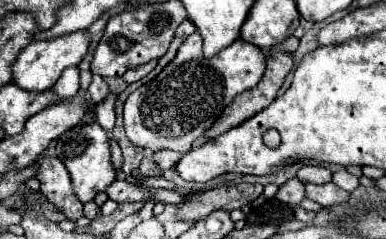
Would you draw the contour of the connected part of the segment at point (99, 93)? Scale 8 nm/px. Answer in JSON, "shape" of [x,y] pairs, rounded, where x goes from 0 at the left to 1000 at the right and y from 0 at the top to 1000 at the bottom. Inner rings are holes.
{"shape":[[[244,318],[238,351],[233,351],[233,368],[228,368],[228,393],[233,393],[233,410],[238,410],[244,435],[259,435],[259,427],[269,427],[269,410],[285,393],[285,368],[280,368],[280,351],[269,343],[264,318]]]}

